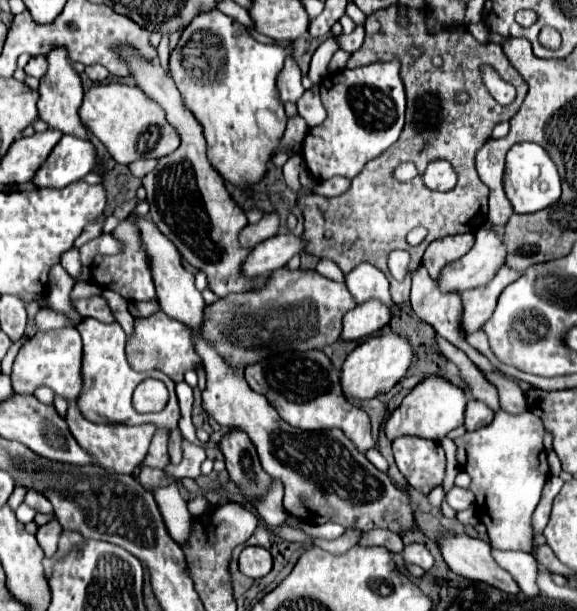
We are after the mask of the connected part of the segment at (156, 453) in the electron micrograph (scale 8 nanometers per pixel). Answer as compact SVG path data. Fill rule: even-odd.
M165 427L157 429L157 433L155 433L155 437L153 437L153 441L151 441L151 447L149 447L147 457L145 457L143 463L135 469L133 475L137 477L139 471L141 471L141 467L145 467L145 465L149 465L149 467L157 467L157 469L163 469L163 467L169 463L167 443L169 443L169 429L165 429Z

